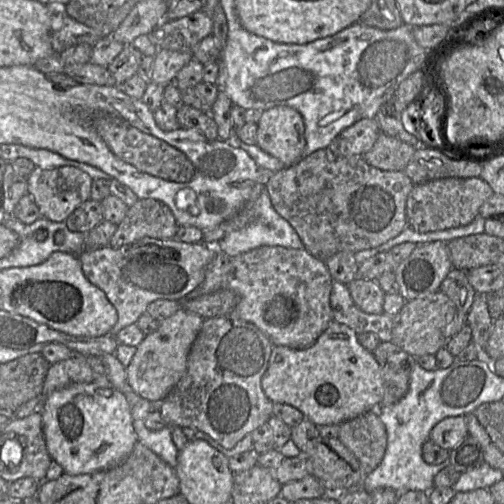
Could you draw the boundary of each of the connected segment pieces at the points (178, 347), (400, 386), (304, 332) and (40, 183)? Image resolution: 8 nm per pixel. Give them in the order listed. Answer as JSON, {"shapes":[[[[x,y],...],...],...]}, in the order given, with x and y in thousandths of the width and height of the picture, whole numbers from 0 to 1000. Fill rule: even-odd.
{"shapes":[[[[355,613],[341,627],[319,635],[310,657],[288,665],[250,730],[250,754],[266,778],[296,796],[317,796],[331,786],[369,736],[371,708],[403,635],[393,623]]],[[[754,679],[738,698],[754,724],[760,750],[760,790],[754,808],[788,800],[808,780],[821,706],[806,700],[778,679]]],[[[516,488],[458,510],[450,571],[464,575],[476,597],[450,627],[504,643],[544,687],[599,692],[617,687],[661,637],[655,581],[661,554],[643,520],[609,496],[560,488]]],[[[71,329],[54,351],[56,383],[67,391],[81,429],[105,440],[129,438],[153,411],[179,395],[183,359],[183,351],[171,341],[145,329],[119,329],[103,335],[81,335]]]]}

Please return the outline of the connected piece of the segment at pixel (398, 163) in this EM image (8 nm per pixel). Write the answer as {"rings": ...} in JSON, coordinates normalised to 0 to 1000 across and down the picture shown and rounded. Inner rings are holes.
{"rings":[[[754,264],[740,292],[720,306],[720,315],[760,339],[802,339],[825,296],[784,272]]]}

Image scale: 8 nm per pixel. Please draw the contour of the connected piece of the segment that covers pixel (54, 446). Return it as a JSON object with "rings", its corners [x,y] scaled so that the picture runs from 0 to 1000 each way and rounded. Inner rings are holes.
{"rings":[[[141,762],[91,790],[83,819],[93,893],[135,942],[177,940],[242,919],[274,877],[250,786],[226,766]]]}

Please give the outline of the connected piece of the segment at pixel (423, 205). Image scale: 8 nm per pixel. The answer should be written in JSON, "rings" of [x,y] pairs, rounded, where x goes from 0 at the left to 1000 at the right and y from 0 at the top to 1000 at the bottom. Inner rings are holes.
{"rings":[[[952,351],[881,353],[821,367],[806,399],[808,450],[829,462],[855,462],[925,448],[950,429],[954,409],[978,385]]]}

